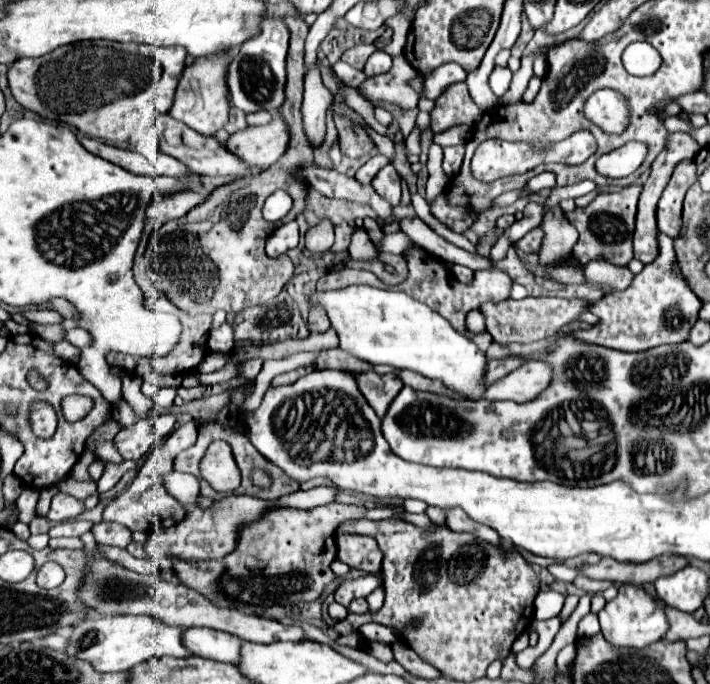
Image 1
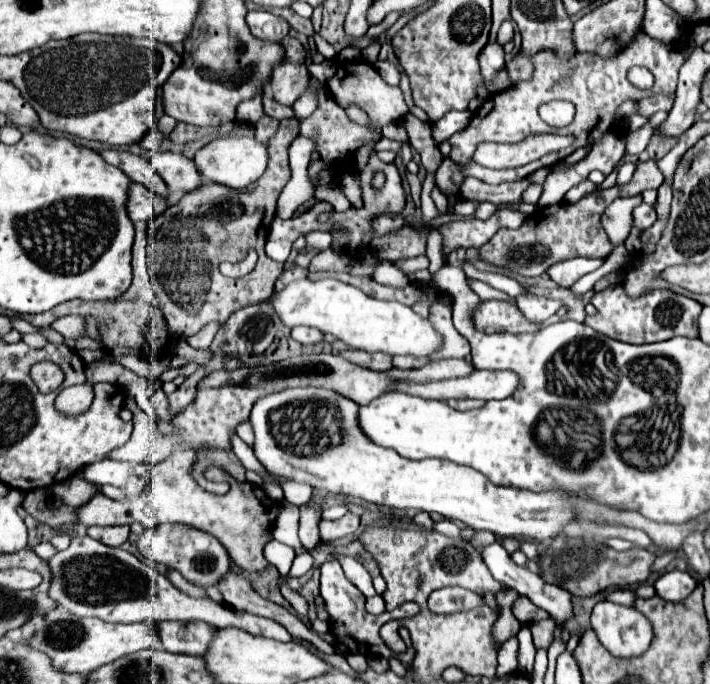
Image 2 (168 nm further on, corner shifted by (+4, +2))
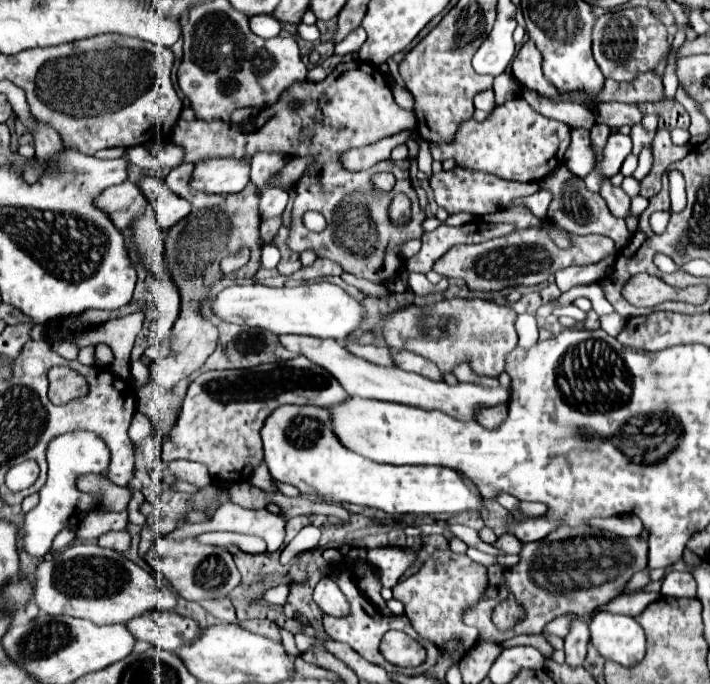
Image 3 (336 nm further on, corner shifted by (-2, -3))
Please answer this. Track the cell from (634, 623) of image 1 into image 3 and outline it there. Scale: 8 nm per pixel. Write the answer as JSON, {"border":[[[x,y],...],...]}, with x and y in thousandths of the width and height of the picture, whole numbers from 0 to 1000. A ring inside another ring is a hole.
{"border":[[[841,896],[830,908],[830,928],[832,943],[849,963],[877,975],[892,975],[908,961],[908,925],[892,902]]]}

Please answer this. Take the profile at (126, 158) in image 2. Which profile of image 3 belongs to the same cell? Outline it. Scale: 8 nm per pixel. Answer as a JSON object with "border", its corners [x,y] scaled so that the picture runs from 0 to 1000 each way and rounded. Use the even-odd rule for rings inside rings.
{"border":[[[201,259],[196,276],[207,288],[207,294],[215,300],[227,338],[241,335],[241,329],[252,326],[258,317],[269,311],[269,300],[263,300],[263,294],[258,294],[255,288],[246,288],[246,282],[241,282],[227,268],[224,259]]]}

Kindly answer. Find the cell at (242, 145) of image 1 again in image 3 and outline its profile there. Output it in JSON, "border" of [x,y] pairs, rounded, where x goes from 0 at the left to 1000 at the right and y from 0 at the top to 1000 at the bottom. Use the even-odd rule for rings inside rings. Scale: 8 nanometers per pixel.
{"border":[[[292,232],[275,241],[269,273],[289,282],[325,285],[342,279],[351,268],[351,238],[334,232]]]}

